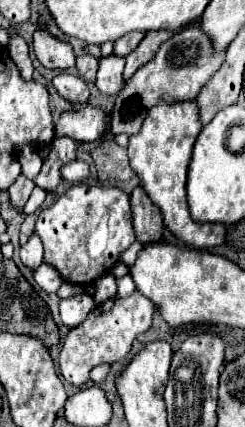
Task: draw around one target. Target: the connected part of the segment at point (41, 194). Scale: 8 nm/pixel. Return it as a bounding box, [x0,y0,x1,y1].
[23,187,47,215]

